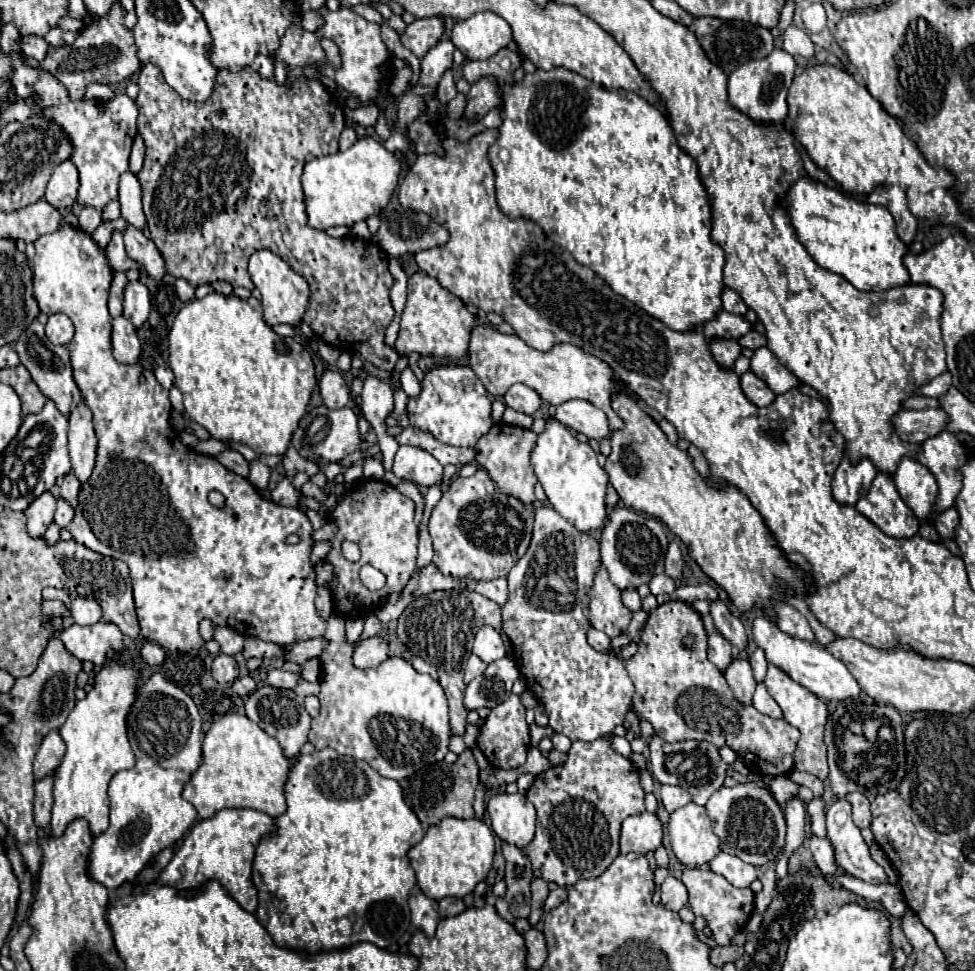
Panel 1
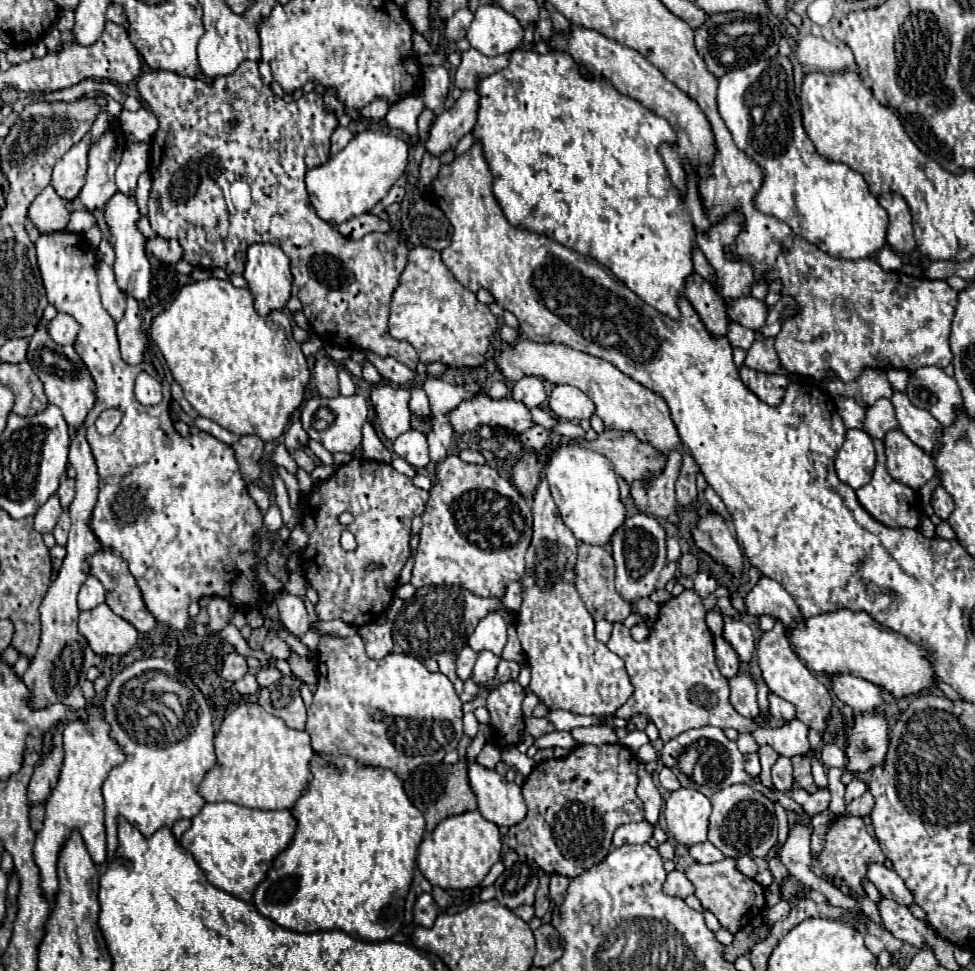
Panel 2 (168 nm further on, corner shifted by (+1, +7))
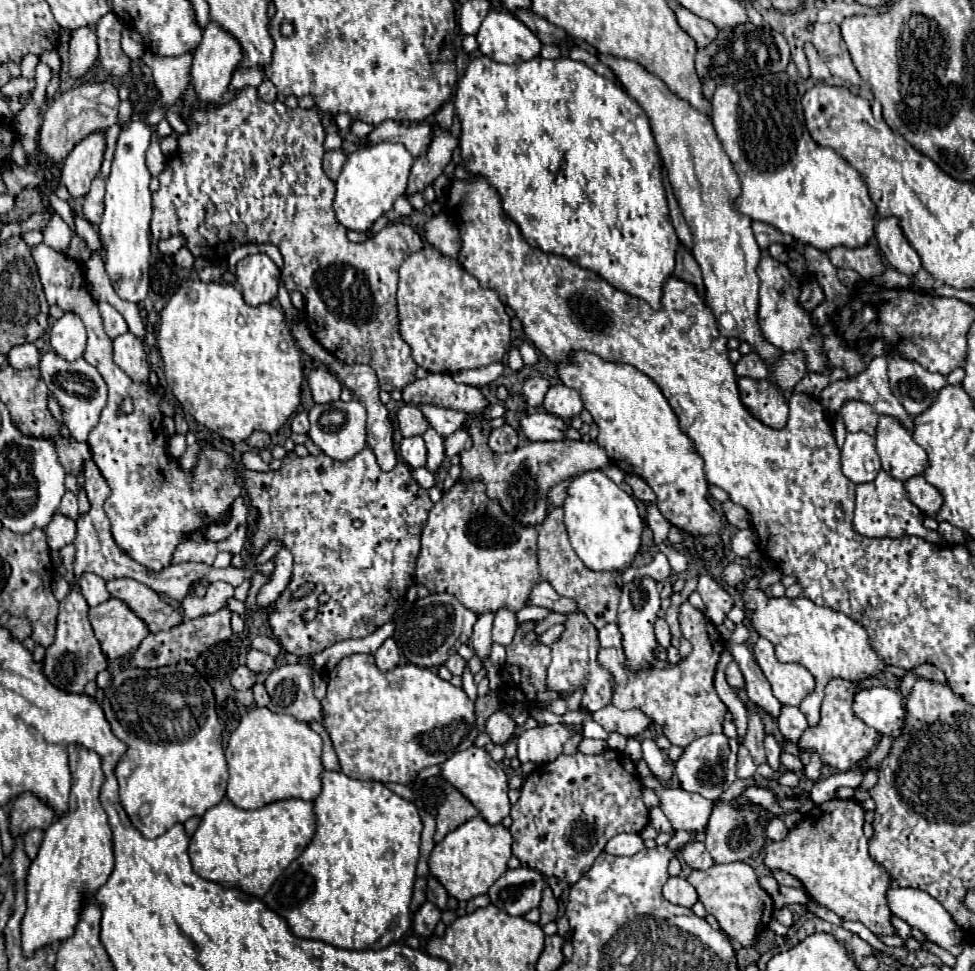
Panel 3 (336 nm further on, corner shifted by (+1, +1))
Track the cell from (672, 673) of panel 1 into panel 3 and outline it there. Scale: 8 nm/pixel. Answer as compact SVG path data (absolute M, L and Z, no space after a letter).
M689 601L679 607L679 625L683 637L689 639L693 649L685 659L671 667L661 669L659 665L655 665L655 669L643 669L643 673L627 673L627 665L623 665L623 649L599 649L597 659L605 669L611 671L617 683L611 701L617 709L641 709L653 723L661 725L663 735L673 745L687 747L697 737L723 731L727 707L717 697L713 677L725 641L721 639L709 617L697 611Z

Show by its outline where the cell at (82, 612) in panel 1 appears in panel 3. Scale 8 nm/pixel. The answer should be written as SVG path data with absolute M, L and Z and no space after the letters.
M85 573L81 577L79 585L81 585L81 593L83 593L85 601L89 603L89 607L95 607L95 605L99 605L111 597L105 589L105 581L93 573Z

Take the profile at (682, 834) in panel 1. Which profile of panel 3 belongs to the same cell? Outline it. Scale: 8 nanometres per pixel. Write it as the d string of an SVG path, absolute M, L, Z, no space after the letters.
M645 777L643 785L651 787L661 799L661 811L669 819L675 831L701 833L711 815L713 803L699 793L683 791L681 787L667 789L655 781L655 777Z

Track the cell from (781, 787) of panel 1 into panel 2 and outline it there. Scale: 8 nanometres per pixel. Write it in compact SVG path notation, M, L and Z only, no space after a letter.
M797 755L797 757L791 757L791 763L793 763L793 777L795 777L795 783L797 783L799 787L803 787L805 791L815 793L815 791L817 791L817 785L813 783L809 759L803 757L803 755Z

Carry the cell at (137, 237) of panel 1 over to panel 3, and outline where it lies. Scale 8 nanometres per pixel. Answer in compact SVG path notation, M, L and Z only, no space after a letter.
M181 247L181 249L175 253L175 263L177 263L179 267L193 267L193 261L195 261L195 257L189 253L187 247Z

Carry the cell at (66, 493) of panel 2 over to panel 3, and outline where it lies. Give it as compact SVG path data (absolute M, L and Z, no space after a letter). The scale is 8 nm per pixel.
M67 491L67 493L63 495L63 499L61 499L61 507L59 507L59 511L61 511L63 515L67 515L67 517L71 517L71 519L75 519L75 517L79 515L79 505L77 505L77 497L75 497L75 493L71 493L71 491Z

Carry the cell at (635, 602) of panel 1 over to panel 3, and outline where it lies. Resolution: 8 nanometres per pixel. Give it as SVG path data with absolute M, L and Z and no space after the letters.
M657 617L657 621L655 621L655 637L657 637L657 641L659 641L659 645L661 645L663 649L667 649L667 647L671 645L669 625L665 623L663 617Z

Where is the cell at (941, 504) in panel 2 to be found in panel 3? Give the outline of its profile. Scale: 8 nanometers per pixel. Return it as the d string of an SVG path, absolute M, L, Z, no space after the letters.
M913 477L905 481L905 489L913 505L917 505L925 515L935 515L943 505L943 495L927 483L923 477Z

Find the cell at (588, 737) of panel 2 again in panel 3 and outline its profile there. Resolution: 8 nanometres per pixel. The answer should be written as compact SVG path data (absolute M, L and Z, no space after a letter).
M555 723L547 727L527 729L519 735L519 761L535 761L539 765L555 761L563 753L563 745L567 739L577 735L577 729L567 729L565 723Z

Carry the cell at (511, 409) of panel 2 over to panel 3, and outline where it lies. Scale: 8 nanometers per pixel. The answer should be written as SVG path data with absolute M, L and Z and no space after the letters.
M539 411L539 413L525 413L519 419L519 427L529 441L559 441L565 439L563 433L567 423L551 413Z

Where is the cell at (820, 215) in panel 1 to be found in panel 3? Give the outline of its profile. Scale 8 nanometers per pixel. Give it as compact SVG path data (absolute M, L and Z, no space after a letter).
M769 73L767 77L739 81L735 85L719 85L711 103L717 137L721 139L741 179L741 197L735 199L737 211L751 217L753 221L769 223L819 251L835 249L839 245L847 249L859 249L869 243L877 225L877 209L869 197L867 185L861 175L851 169L851 165L847 165L847 161L843 161L833 149L819 147L811 139L803 123L801 95L787 73Z

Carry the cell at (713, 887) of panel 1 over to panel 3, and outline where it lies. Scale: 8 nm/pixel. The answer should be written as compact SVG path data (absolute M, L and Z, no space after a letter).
M721 863L713 865L707 871L693 871L687 881L697 889L699 901L707 909L707 913L715 915L721 929L741 947L749 947L755 943L761 929L773 917L773 899L759 887L757 875L747 863Z

